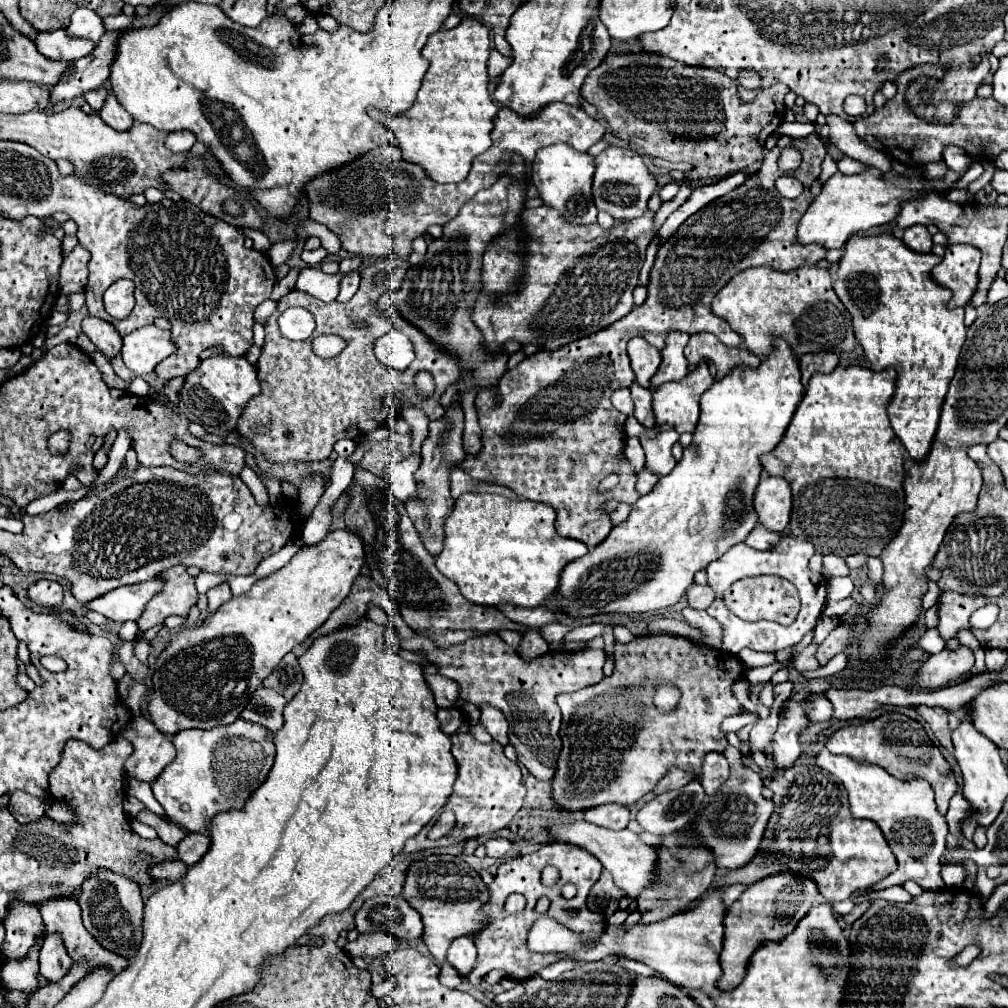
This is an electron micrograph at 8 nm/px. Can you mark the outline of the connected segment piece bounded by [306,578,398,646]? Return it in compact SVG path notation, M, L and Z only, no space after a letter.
M358 578L354 582L348 598L330 614L328 622L324 622L324 626L320 626L320 630L316 630L316 634L312 634L312 638L306 644L310 646L310 642L314 638L328 634L328 632L340 628L342 624L354 624L360 616L366 614L368 604L380 604L384 608L384 612L398 608L394 598L386 590L380 590L380 586L376 586L376 582L372 582L372 578Z

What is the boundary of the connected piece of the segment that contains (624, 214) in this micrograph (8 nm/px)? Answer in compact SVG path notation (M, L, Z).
M608 146L604 152L600 152L596 158L596 172L592 182L592 198L598 210L610 214L614 220L632 220L646 212L648 198L654 194L656 180L648 172L644 160L640 154L628 148L616 148Z

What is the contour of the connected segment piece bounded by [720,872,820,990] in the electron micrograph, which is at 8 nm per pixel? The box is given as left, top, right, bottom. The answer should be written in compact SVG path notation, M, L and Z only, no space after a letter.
M780 872L766 876L746 888L746 892L728 908L724 918L724 950L720 954L720 962L724 966L724 978L720 978L720 986L724 990L732 990L732 986L740 984L744 978L744 966L752 956L752 950L766 940L780 940L788 936L796 922L812 908L814 900L818 900L818 886L812 878L794 874L794 872Z

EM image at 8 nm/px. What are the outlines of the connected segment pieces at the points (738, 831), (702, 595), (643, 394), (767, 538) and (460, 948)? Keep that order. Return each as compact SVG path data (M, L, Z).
M728 746L724 756L730 762L730 778L710 798L710 804L698 812L696 830L700 834L700 840L714 850L718 868L738 870L754 860L754 856L760 852L760 842L772 816L774 802L762 796L764 782L760 774L742 766L742 754L738 748Z
M696 586L688 588L688 604L696 610L706 610L714 602L714 590L710 586Z
M634 382L630 386L632 392L632 400L634 400L634 416L640 424L652 428L654 426L654 418L652 418L652 390L640 386L638 382Z
M756 526L752 530L752 534L748 534L748 538L744 540L750 548L756 548L756 550L766 550L766 548L772 548L776 544L776 538L780 538L780 534L772 532L772 530L766 530L764 526Z
M468 936L454 938L450 948L448 948L446 958L460 972L460 976L466 976L476 964L476 946Z

